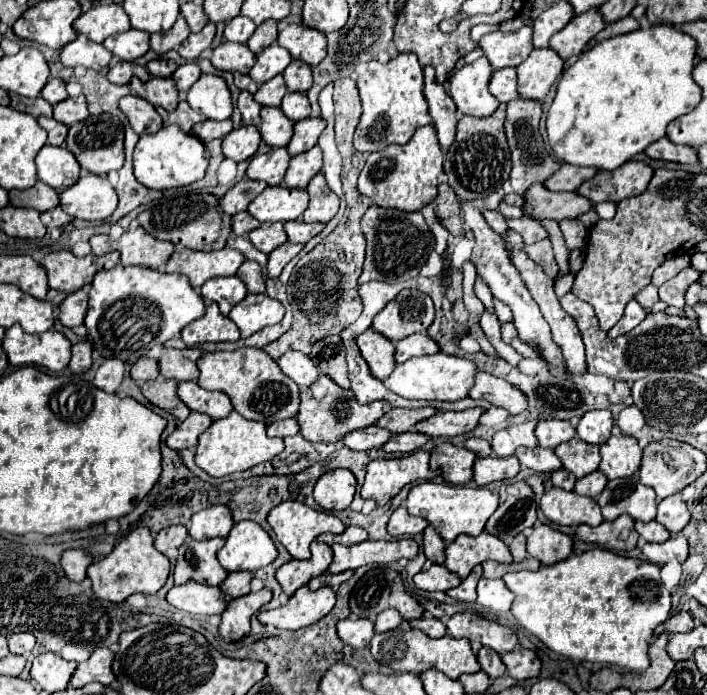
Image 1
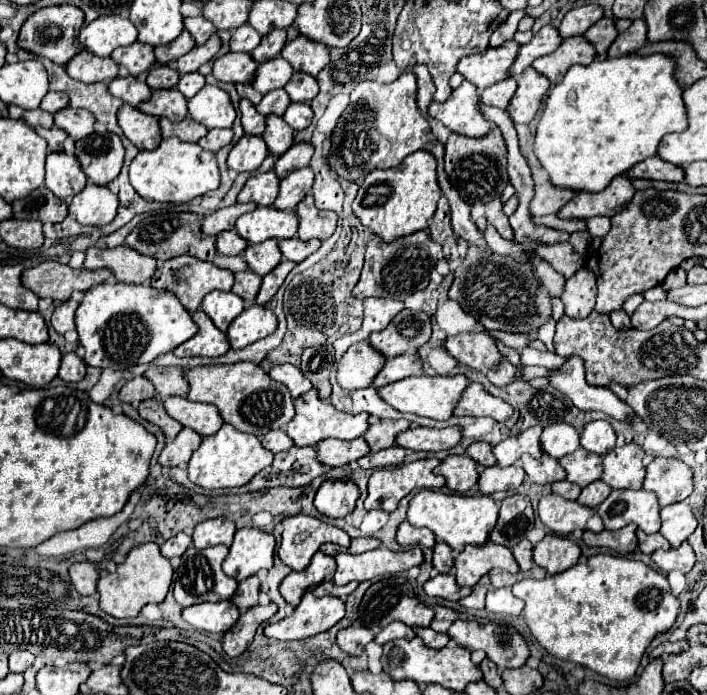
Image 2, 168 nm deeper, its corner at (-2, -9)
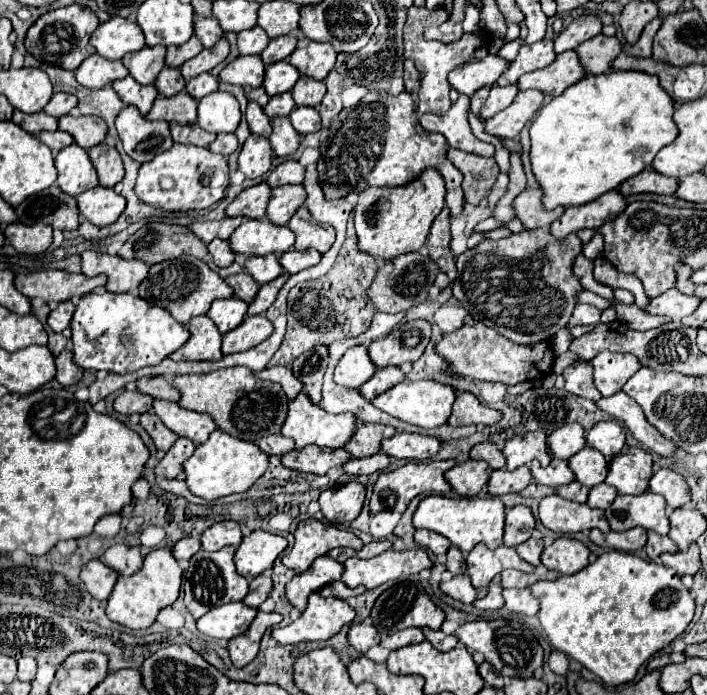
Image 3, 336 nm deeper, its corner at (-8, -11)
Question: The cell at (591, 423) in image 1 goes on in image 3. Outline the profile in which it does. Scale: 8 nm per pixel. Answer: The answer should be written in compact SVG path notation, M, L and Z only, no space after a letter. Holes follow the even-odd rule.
M600 421L588 431L586 441L590 447L602 451L602 455L610 459L622 451L626 443L626 433L624 427L616 421Z

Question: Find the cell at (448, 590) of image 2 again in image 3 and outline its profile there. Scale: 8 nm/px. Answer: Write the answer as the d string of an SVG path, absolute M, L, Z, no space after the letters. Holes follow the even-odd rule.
M468 575L452 577L450 581L440 583L440 589L442 589L446 595L450 595L452 599L458 599L458 601L462 601L462 603L474 603L474 601L480 597L480 595L478 595L478 589L472 587Z

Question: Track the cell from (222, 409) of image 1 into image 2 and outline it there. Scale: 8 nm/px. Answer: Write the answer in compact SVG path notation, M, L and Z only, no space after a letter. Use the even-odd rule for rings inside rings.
M168 397L164 399L164 407L170 417L180 421L184 427L194 429L202 437L214 435L222 425L222 415L210 403L192 403L186 397Z

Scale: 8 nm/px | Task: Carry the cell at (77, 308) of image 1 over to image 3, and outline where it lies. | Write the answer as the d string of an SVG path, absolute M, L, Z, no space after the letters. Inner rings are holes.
M62 301L62 303L58 303L58 305L50 311L50 315L48 315L48 325L50 325L50 329L56 331L56 333L62 333L66 327L70 327L74 309L76 309L76 307L72 305L72 301Z

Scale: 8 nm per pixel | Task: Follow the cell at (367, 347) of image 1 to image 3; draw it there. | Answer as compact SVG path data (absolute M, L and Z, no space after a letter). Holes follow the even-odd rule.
M358 345L348 349L334 369L334 381L338 385L358 389L376 373L376 365L370 361L366 347Z

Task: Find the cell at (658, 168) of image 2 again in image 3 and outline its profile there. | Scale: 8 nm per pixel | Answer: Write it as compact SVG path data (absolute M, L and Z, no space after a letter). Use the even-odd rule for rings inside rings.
M646 167L642 173L638 173L638 175L630 177L630 179L626 179L626 181L620 185L618 191L620 191L624 197L628 197L628 195L638 195L638 193L674 195L676 185L678 185L676 179L658 175L654 169Z

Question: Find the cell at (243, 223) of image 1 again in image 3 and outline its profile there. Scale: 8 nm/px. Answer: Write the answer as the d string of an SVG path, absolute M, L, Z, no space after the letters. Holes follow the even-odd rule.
M214 239L214 241L210 241L208 243L208 253L212 255L212 259L214 259L214 263L218 265L218 267L228 267L228 265L232 265L232 261L234 261L234 253L232 253L232 249L228 247L228 241L222 241L222 239Z

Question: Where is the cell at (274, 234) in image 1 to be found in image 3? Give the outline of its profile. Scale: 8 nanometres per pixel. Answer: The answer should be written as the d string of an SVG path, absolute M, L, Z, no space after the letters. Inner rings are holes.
M266 255L266 257L248 257L244 261L246 271L252 275L252 279L260 285L274 281L284 273L284 269L278 263L276 255Z

